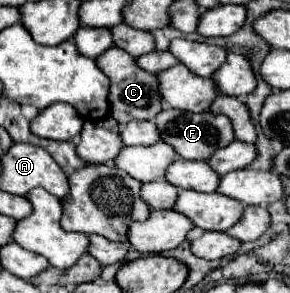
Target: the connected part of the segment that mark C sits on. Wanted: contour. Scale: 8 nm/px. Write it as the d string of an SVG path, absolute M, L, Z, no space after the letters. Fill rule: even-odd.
M111 47L103 55L97 57L97 65L111 81L109 101L111 101L111 117L115 121L119 121L121 125L125 125L129 121L137 121L137 119L139 121L153 121L155 115L163 109L163 105L161 105L163 97L159 95L157 75L153 75L149 71L143 71L137 65L135 57L127 55L127 51L123 51L119 47Z

